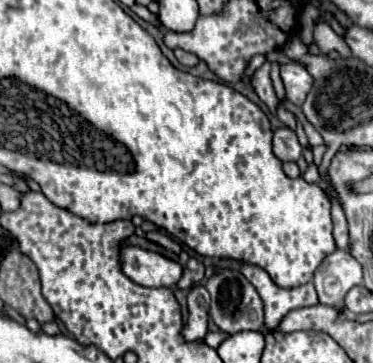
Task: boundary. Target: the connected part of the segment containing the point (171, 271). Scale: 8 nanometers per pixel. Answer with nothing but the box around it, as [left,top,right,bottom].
[120,247,182,287]

